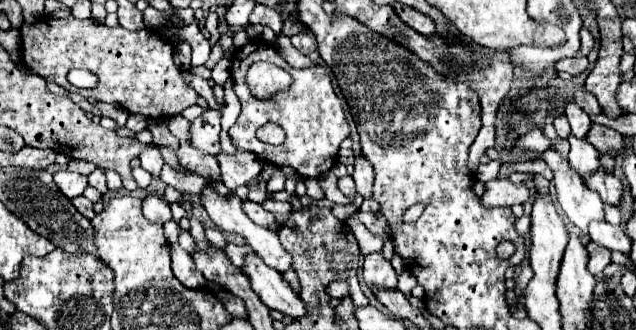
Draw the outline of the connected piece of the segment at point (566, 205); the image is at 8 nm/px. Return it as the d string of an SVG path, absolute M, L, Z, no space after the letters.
M553 148L545 150L543 154L535 154L535 152L525 152L521 154L521 160L545 160L547 166L553 170L555 178L555 190L557 190L557 200L561 210L567 214L567 218L583 232L587 234L587 226L593 220L603 220L603 202L599 198L599 194L595 194L593 190L589 190L583 182L583 178L569 166L569 162L555 152Z

